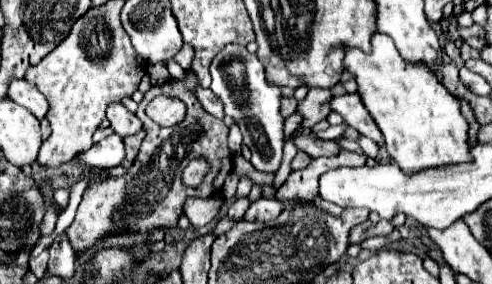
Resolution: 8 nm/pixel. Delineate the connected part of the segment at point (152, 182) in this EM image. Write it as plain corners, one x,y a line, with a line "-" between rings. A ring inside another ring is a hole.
185,71
183,79
171,79
165,85
151,87
145,93
145,97
137,109
137,117
143,121
143,131
145,131
145,139
141,143
139,157
133,163
133,167
129,167
125,177
113,177
103,183
93,183
91,187
85,189
83,201
75,215
75,221
65,231
69,235
69,241
75,251
87,249
91,243
95,243
99,237
103,237
111,231
131,229
137,233
145,233
149,229
173,227
173,225
177,225
185,197
191,195
191,197
207,199
207,197
213,197
215,191
221,193
223,183
233,169
233,157
227,147
229,129
221,119
209,115
201,107
199,99
195,97
197,87
199,87
199,79
193,75
193,71
-
161,93
179,97
187,105
185,119
181,123
177,123
175,127
153,125
153,121
145,115
147,103
-
193,157
205,157
211,163
211,171
207,173
205,181
195,191
189,191
181,183
181,171
185,169
187,161

